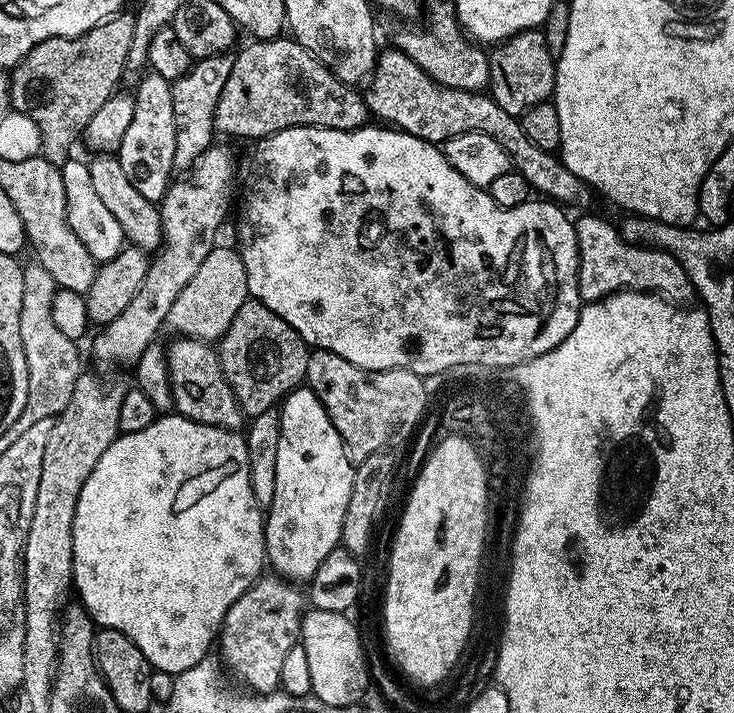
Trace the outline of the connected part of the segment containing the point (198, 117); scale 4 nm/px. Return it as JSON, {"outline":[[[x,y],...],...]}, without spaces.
{"outline":[[[221,54],[197,59],[182,78],[171,81],[174,98],[174,162],[173,169],[187,170],[208,148],[212,147],[216,131],[216,107],[222,98],[222,86],[230,78],[232,56]]]}

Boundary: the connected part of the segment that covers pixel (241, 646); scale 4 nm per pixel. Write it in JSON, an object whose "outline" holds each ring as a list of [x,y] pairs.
{"outline":[[[275,574],[261,575],[246,594],[230,606],[218,637],[218,656],[223,667],[241,680],[253,693],[270,692],[280,687],[282,662],[286,654],[301,639],[301,617],[306,608],[306,596],[295,583]]]}

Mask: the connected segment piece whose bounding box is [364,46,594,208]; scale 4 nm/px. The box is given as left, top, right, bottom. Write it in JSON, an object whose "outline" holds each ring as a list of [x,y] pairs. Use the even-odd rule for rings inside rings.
{"outline":[[[392,46],[388,48],[377,55],[375,70],[368,84],[370,93],[366,92],[364,96],[369,113],[375,117],[378,115],[382,119],[379,121],[435,144],[442,144],[462,133],[485,132],[506,150],[513,169],[522,174],[528,185],[541,197],[561,206],[577,204],[580,208],[586,207],[594,199],[587,182],[570,174],[559,155],[553,154],[560,146],[555,103],[536,104],[526,110],[523,116],[512,116],[502,106],[498,106],[491,95],[442,86],[404,52]],[[548,152],[552,152],[552,156]]]}

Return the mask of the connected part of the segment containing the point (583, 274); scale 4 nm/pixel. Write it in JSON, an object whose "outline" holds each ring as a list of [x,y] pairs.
{"outline":[[[584,216],[575,221],[576,241],[580,255],[578,270],[578,290],[584,302],[602,300],[614,292],[631,290],[650,292],[672,302],[688,302],[693,299],[694,289],[686,270],[669,252],[663,248],[631,244],[620,237],[619,231],[612,228],[600,216]]]}

